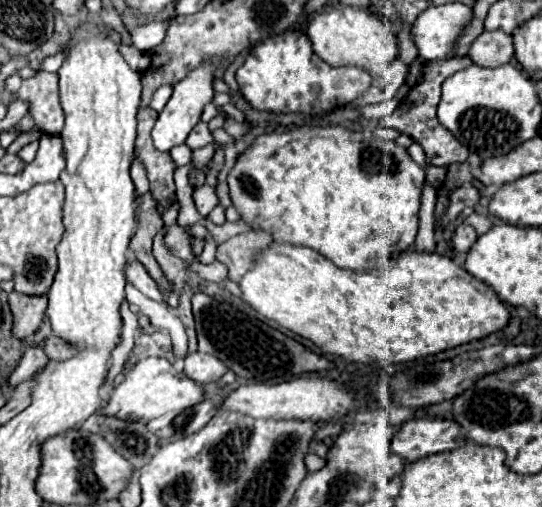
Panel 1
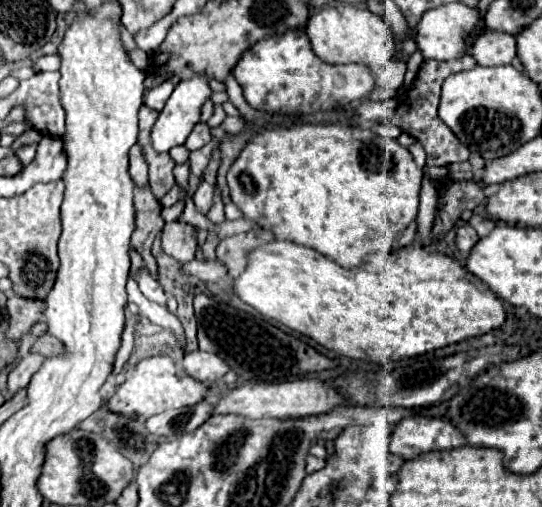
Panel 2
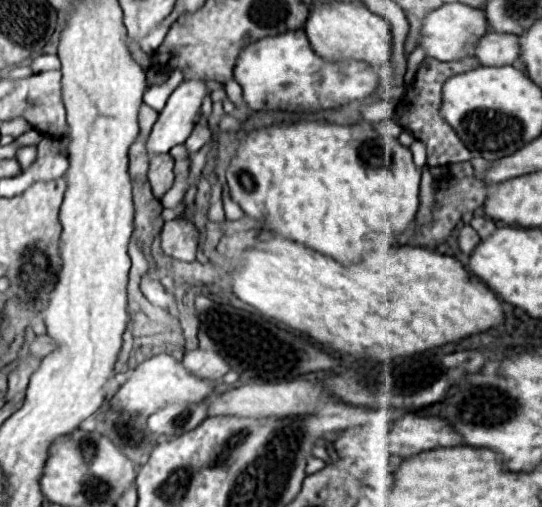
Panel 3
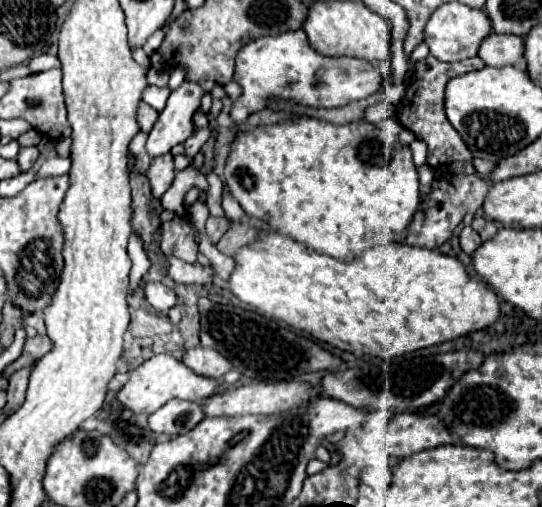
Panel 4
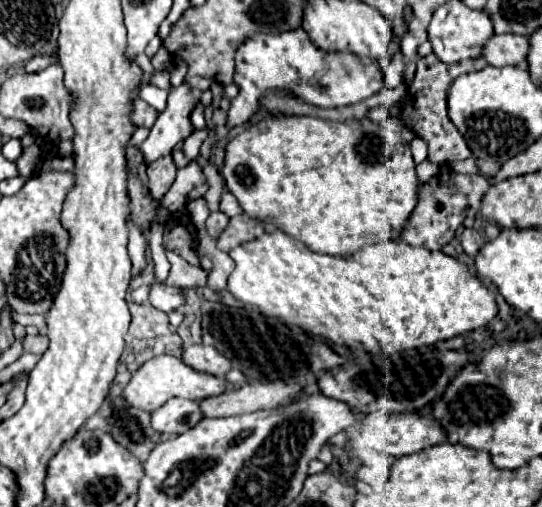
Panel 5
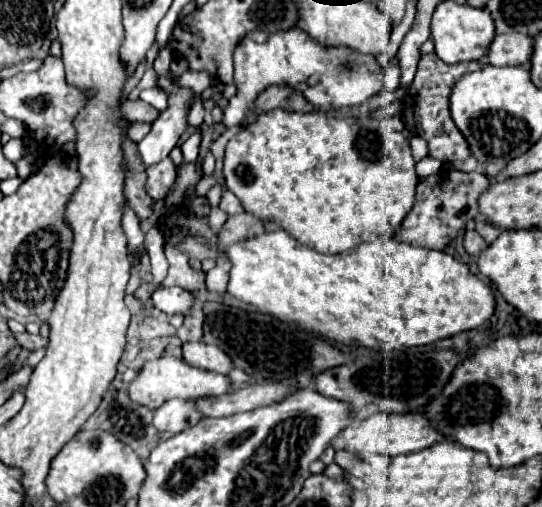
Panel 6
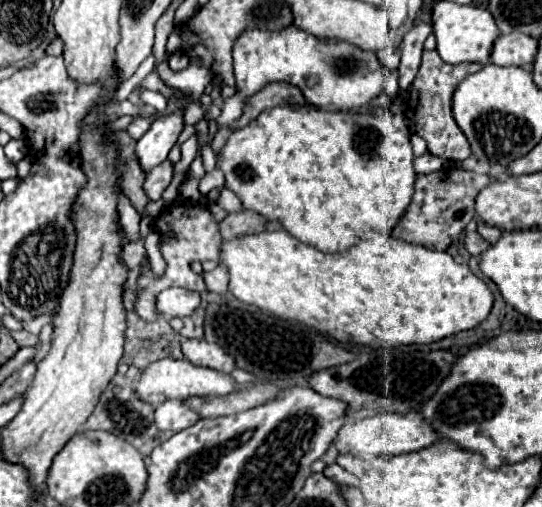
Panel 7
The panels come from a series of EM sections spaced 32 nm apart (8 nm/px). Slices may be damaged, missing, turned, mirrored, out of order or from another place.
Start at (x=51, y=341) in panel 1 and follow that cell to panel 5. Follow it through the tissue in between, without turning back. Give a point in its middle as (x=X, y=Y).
(x=31, y=344)

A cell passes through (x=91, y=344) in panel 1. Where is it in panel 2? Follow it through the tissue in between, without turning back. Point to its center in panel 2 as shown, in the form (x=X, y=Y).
(x=101, y=90)

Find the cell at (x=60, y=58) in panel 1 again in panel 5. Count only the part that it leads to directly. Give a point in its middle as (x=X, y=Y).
(x=38, y=63)

